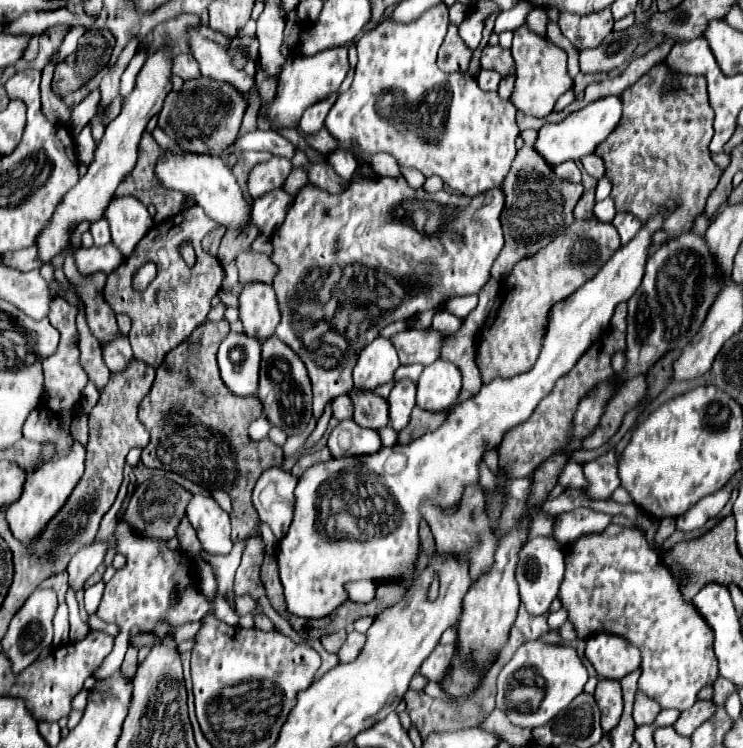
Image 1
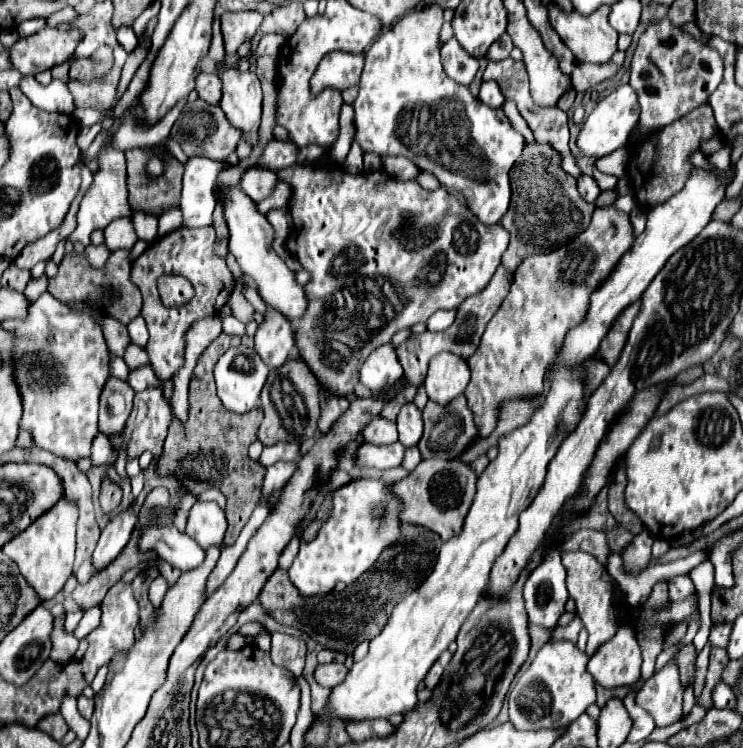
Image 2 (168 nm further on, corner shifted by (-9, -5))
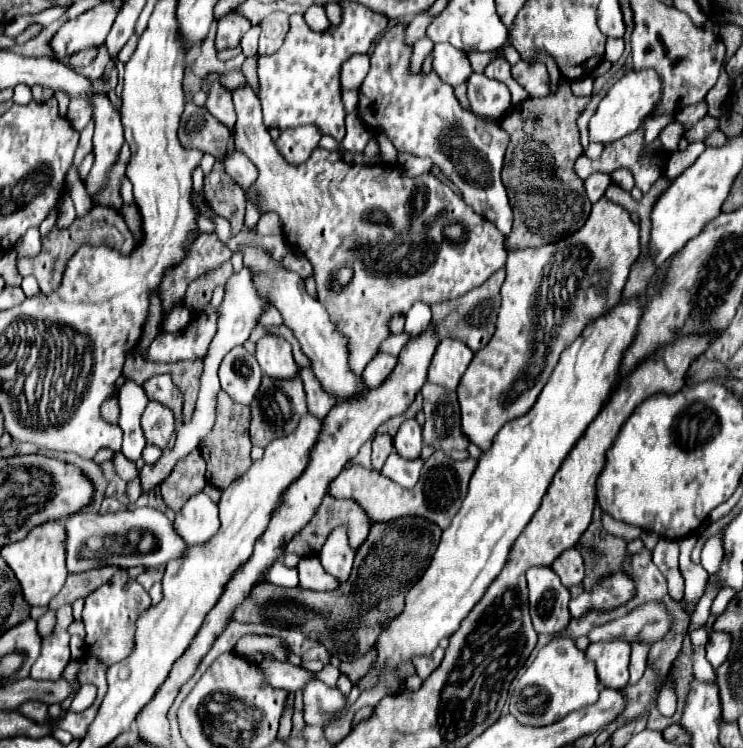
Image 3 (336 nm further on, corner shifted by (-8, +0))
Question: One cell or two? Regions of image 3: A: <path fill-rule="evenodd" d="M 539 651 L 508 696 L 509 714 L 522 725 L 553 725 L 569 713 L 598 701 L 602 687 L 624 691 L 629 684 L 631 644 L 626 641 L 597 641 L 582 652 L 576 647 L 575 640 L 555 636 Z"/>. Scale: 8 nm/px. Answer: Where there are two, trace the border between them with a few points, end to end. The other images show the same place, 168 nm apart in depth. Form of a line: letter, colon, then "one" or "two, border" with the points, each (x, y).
A: two, border (585, 652), (585, 656), (595, 665), (596, 676), (602, 686)

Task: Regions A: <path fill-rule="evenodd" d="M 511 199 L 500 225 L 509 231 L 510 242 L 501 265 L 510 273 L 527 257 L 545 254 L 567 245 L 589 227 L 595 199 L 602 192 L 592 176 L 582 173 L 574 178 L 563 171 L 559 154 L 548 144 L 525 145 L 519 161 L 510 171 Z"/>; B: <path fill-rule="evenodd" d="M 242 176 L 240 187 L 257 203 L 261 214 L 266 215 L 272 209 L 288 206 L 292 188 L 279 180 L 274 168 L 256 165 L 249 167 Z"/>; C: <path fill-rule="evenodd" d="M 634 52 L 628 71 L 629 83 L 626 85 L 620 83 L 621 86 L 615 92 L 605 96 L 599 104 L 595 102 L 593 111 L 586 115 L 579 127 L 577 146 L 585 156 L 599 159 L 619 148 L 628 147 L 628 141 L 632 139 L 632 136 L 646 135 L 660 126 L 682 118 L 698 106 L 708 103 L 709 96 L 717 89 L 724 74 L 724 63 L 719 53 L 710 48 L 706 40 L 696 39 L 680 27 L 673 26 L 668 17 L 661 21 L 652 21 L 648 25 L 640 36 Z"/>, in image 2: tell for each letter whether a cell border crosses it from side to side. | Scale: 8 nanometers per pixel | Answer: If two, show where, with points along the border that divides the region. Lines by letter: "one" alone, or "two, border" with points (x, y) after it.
A: two, border (576, 178), (578, 193), (586, 201), (593, 203)
B: two, border (279, 180), (273, 192), (257, 203)
C: two, border (629, 83), (637, 96), (639, 105), (639, 118), (636, 127), (631, 132), (632, 135)

